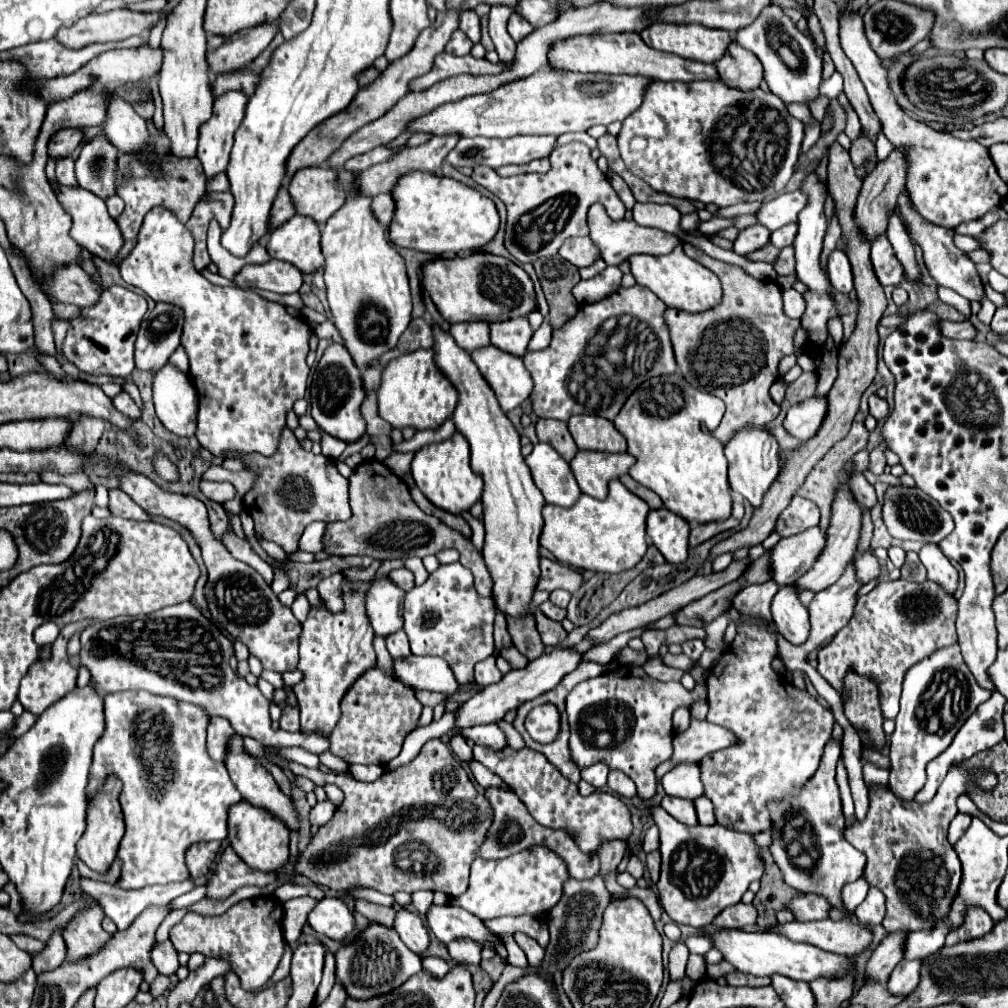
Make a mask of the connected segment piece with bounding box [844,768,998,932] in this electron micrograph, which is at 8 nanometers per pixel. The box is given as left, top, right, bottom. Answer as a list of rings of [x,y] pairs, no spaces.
[[[952,768],[936,796],[924,804],[900,800],[888,786],[866,784],[870,792],[868,814],[862,822],[854,820],[848,824],[844,838],[866,854],[868,864],[864,878],[886,896],[886,918],[882,922],[886,932],[932,928],[938,920],[942,920],[942,916],[946,916],[946,908],[952,906],[960,886],[962,868],[952,844],[946,838],[946,832],[958,812],[958,796],[968,794],[970,784],[980,790],[992,790],[998,780],[996,774],[986,768]]]

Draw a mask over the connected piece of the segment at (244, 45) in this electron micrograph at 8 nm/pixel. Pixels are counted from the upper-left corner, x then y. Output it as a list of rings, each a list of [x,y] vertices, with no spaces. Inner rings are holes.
[[[264,22],[260,26],[244,28],[226,38],[226,42],[206,54],[208,66],[214,74],[224,74],[248,66],[276,36],[280,22]]]

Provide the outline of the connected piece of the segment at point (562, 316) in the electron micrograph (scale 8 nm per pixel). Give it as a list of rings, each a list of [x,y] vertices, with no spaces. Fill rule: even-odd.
[[[558,254],[534,262],[534,270],[550,306],[550,324],[560,328],[578,310],[572,288],[580,282],[580,274]]]

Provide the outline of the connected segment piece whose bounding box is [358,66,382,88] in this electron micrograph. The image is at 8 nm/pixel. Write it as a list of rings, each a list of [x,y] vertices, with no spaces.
[[[374,66],[366,68],[366,70],[364,70],[364,72],[360,72],[360,76],[358,76],[358,86],[360,86],[360,88],[364,88],[364,86],[372,84],[380,74],[382,74],[382,72],[380,72],[380,70],[376,70]]]

